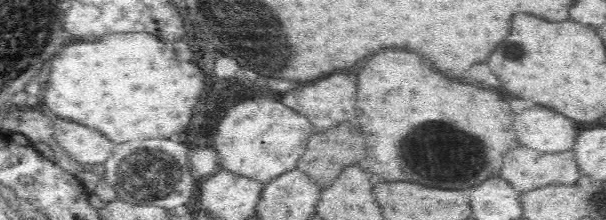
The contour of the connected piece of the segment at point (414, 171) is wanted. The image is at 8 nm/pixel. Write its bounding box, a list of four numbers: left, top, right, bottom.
[401,125,491,191]

